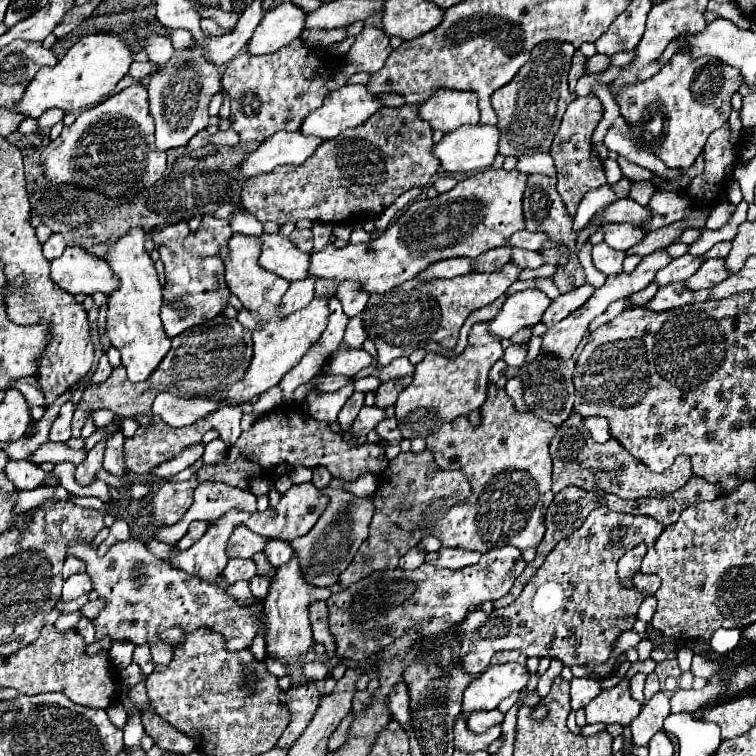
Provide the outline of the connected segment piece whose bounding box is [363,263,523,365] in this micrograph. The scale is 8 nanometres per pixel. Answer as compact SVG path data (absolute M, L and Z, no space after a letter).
M505 263L493 273L467 273L453 279L431 281L429 285L419 283L417 279L405 281L389 293L373 293L363 311L365 329L369 339L375 341L379 351L379 365L389 365L397 357L409 357L413 351L423 349L427 343L441 343L447 349L453 349L459 339L459 329L465 319L475 311L497 297L501 297L509 285L519 281L523 267L515 263Z

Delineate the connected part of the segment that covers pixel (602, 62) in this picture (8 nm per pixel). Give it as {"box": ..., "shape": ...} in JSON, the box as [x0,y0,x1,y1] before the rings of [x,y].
{"box":[585,53,611,73],"shape":[[[597,53],[597,55],[593,55],[593,59],[585,61],[585,73],[601,73],[601,71],[605,71],[609,67],[609,61],[611,61],[611,57]]]}

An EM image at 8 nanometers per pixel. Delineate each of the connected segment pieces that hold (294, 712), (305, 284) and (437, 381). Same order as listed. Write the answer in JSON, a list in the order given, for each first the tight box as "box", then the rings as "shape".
[{"box":[275,683,321,749],"shape":[[[303,683],[299,687],[293,687],[285,693],[281,693],[281,703],[283,703],[283,707],[289,709],[291,719],[275,747],[289,749],[299,739],[299,735],[307,729],[307,725],[311,723],[317,707],[319,707],[319,697],[321,695],[313,683]]]},{"box":[281,277,315,315],"shape":[[[307,277],[305,281],[295,281],[289,285],[287,293],[283,295],[283,307],[281,307],[281,315],[291,315],[293,311],[305,309],[309,305],[309,301],[313,299],[313,289],[315,289],[315,277]]]},{"box":[395,323,503,439],"shape":[[[475,323],[469,331],[469,343],[465,347],[465,351],[457,357],[443,357],[439,353],[427,353],[427,357],[415,365],[415,375],[413,375],[413,383],[401,391],[397,403],[395,403],[395,417],[399,423],[399,431],[403,435],[403,439],[413,439],[413,437],[427,437],[435,431],[441,429],[443,423],[449,423],[461,415],[469,415],[471,411],[479,409],[485,399],[487,399],[487,375],[491,371],[491,367],[503,357],[503,347],[501,347],[501,337],[491,335],[489,333],[489,323]]]}]

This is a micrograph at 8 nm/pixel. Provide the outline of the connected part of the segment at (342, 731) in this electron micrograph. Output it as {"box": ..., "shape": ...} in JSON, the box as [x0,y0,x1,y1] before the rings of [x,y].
{"box":[329,713,355,751],"shape":[[[349,713],[349,715],[339,723],[339,727],[335,729],[335,733],[333,733],[331,739],[329,739],[329,751],[339,749],[339,747],[347,741],[347,733],[349,733],[349,727],[351,727],[353,719],[355,719],[355,713]]]}

